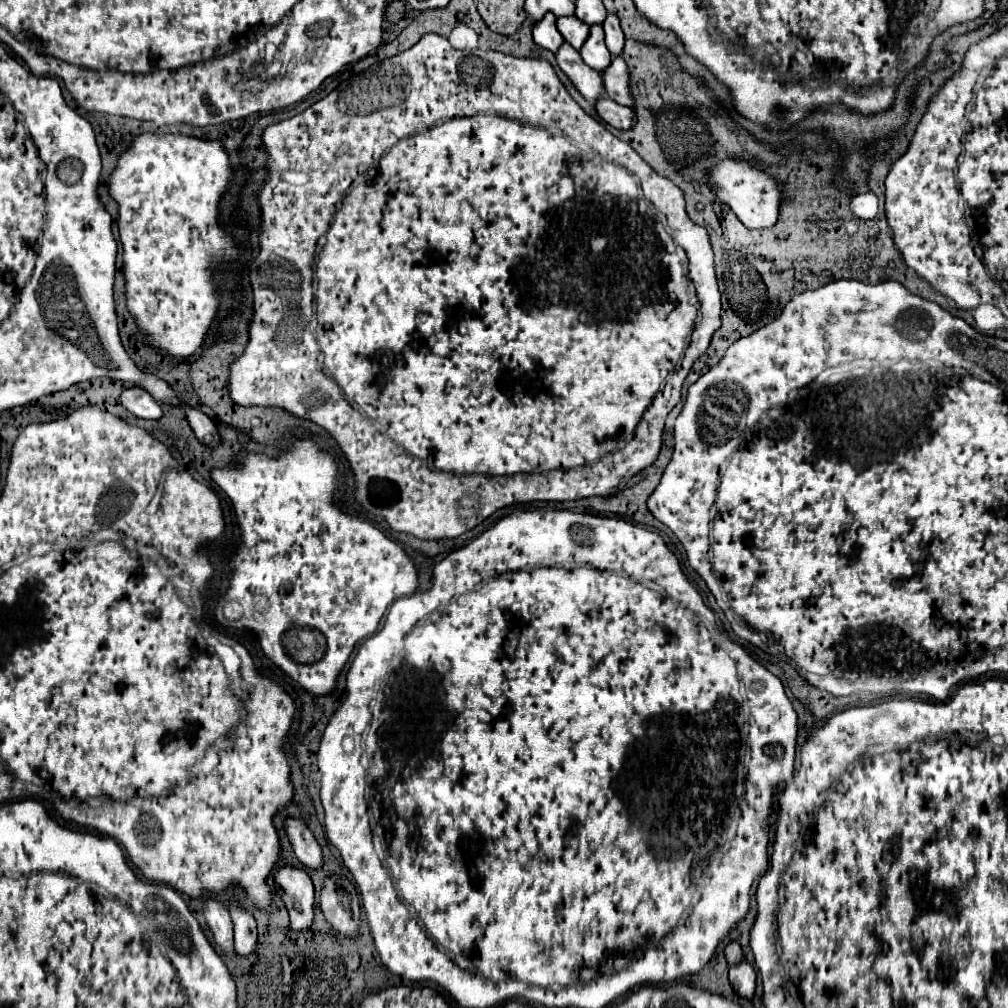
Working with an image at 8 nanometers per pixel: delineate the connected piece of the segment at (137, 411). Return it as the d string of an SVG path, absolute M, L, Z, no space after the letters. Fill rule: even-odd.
M138 386L124 388L122 394L120 394L120 404L122 404L128 412L132 412L136 418L158 420L158 418L162 416L160 404L158 404L150 394L146 394L144 388L138 388Z

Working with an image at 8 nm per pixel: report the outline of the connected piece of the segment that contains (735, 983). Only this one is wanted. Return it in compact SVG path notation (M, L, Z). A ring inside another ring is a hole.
M740 962L736 966L730 966L730 984L742 998L752 998L756 990L756 972L748 962Z

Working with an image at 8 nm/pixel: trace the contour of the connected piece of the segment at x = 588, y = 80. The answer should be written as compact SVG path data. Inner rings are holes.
M564 42L560 46L560 50L556 52L556 62L560 66L560 70L570 78L570 82L576 86L576 90L588 100L588 102L596 102L598 98L604 96L604 86L602 86L602 76L600 72L592 70L582 58L580 52L574 50L568 42Z

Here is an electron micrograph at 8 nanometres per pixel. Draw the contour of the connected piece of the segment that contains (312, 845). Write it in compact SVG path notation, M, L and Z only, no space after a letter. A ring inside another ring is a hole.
M284 818L282 822L284 832L292 844L294 856L306 866L306 868L320 868L322 866L322 850L316 842L316 838L312 836L310 828L306 826L304 820L300 818Z

